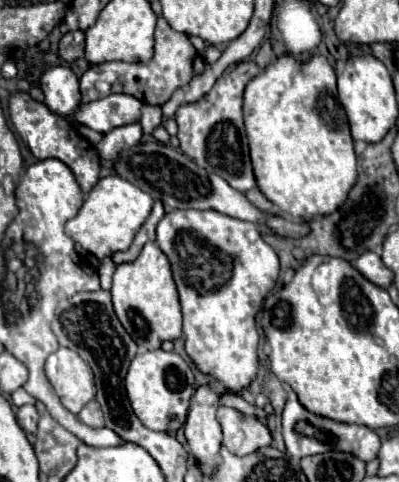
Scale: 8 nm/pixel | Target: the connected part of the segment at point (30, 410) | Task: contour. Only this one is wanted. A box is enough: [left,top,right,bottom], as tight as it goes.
[16,404,38,434]

